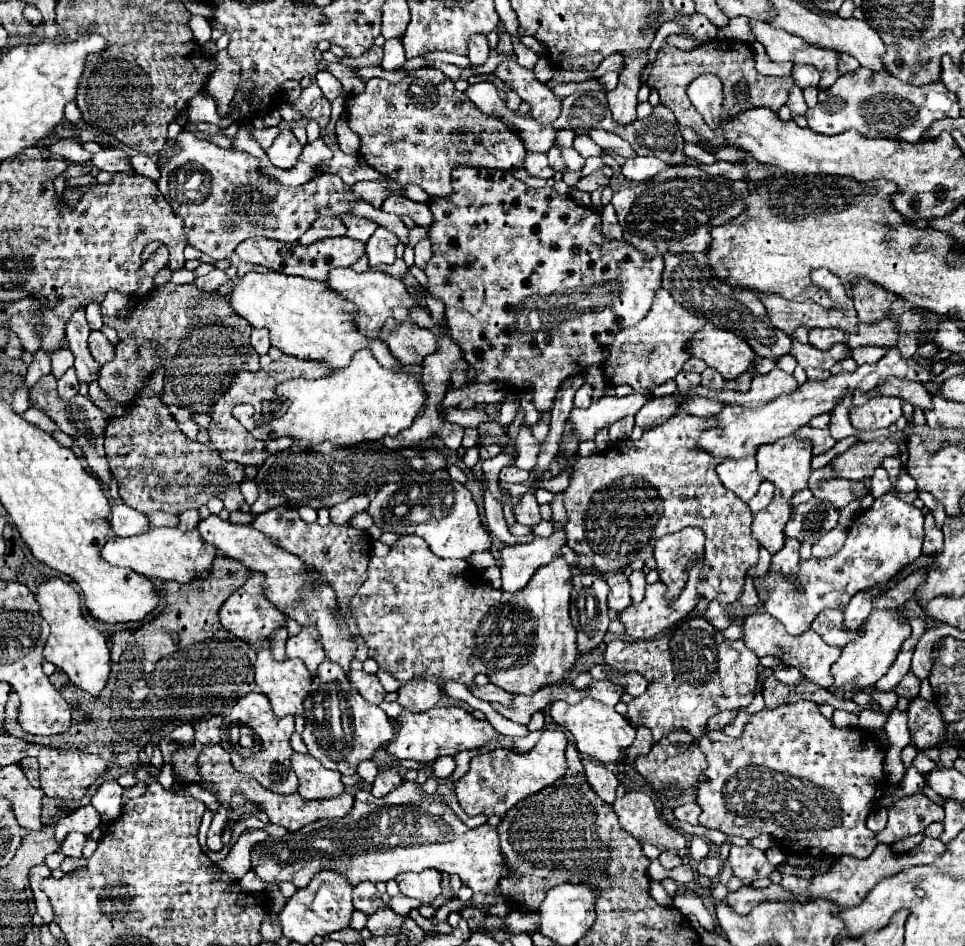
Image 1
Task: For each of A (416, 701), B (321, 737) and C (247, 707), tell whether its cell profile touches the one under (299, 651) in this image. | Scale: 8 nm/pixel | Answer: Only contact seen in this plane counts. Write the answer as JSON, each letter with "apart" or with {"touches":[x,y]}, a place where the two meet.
{"A":"apart","B":{"touches":[319,665]},"C":"apart"}

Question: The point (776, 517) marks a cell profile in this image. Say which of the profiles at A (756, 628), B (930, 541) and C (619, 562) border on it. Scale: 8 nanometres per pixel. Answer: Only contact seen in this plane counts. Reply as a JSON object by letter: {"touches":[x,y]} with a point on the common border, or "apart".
{"A":"apart","B":"apart","C":{"touches":[751,533]}}

